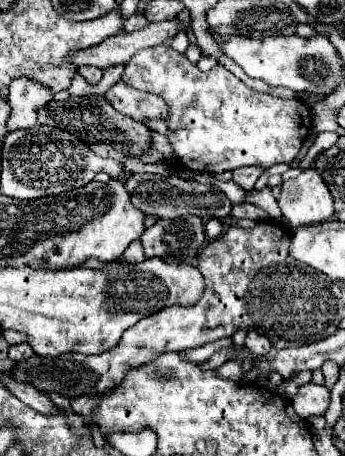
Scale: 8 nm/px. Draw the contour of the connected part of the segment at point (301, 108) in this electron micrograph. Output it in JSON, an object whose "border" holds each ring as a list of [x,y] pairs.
{"border":[[[166,44],[136,52],[132,60],[126,64],[122,80],[136,90],[152,92],[166,100],[166,104],[172,110],[170,120],[168,120],[172,134],[168,140],[174,146],[176,162],[180,162],[182,166],[194,172],[218,174],[218,172],[236,170],[242,166],[270,168],[272,164],[278,164],[278,162],[292,162],[298,156],[302,142],[310,132],[312,116],[310,116],[310,108],[302,100],[298,98],[282,100],[270,94],[254,92],[240,78],[236,78],[232,72],[228,72],[220,64],[216,64],[208,72],[202,72],[184,54],[172,50]]]}

